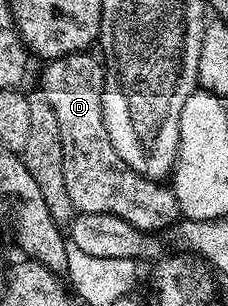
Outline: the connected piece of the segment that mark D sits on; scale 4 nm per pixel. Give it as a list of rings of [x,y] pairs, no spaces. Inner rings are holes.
[[[93,53],[64,55],[58,59],[50,59],[41,71],[39,90],[47,97],[51,109],[55,109],[55,117],[59,120],[59,141],[63,141],[63,178],[67,180],[67,193],[80,214],[113,214],[146,233],[172,228],[182,218],[181,210],[172,186],[161,181],[154,181],[135,173],[115,153],[111,145],[111,137],[107,135],[103,121],[103,89],[105,88],[105,68],[102,60]]]

